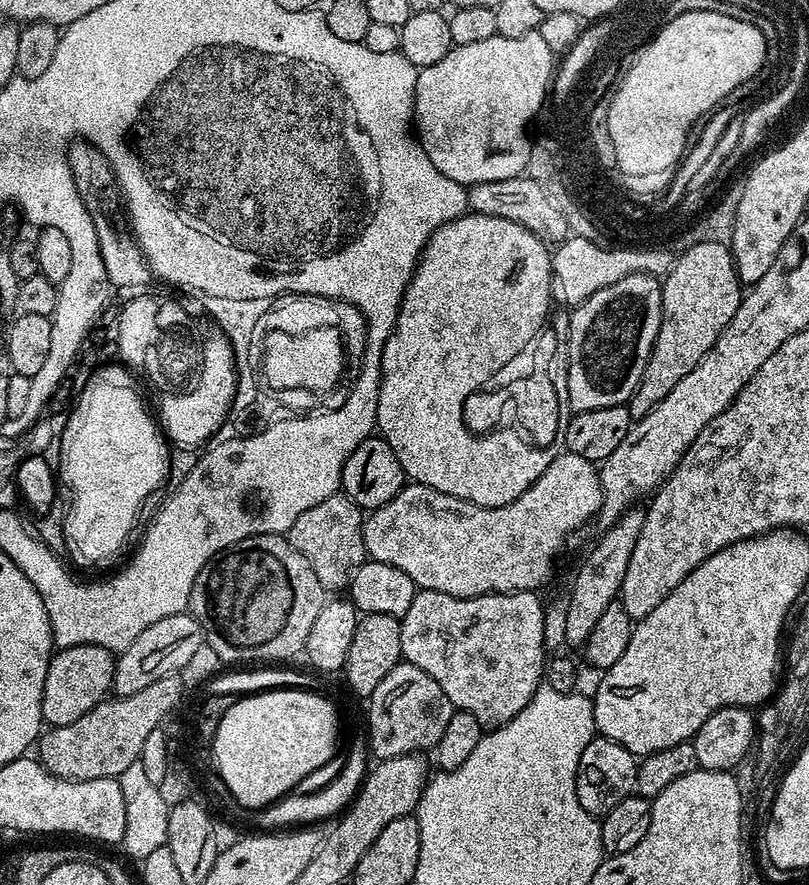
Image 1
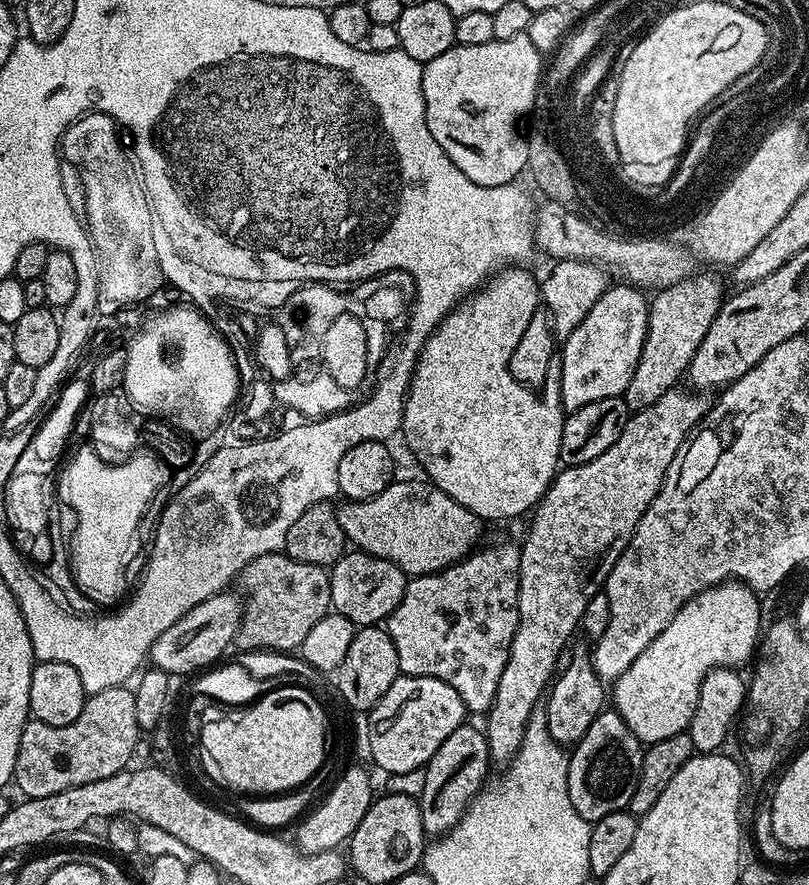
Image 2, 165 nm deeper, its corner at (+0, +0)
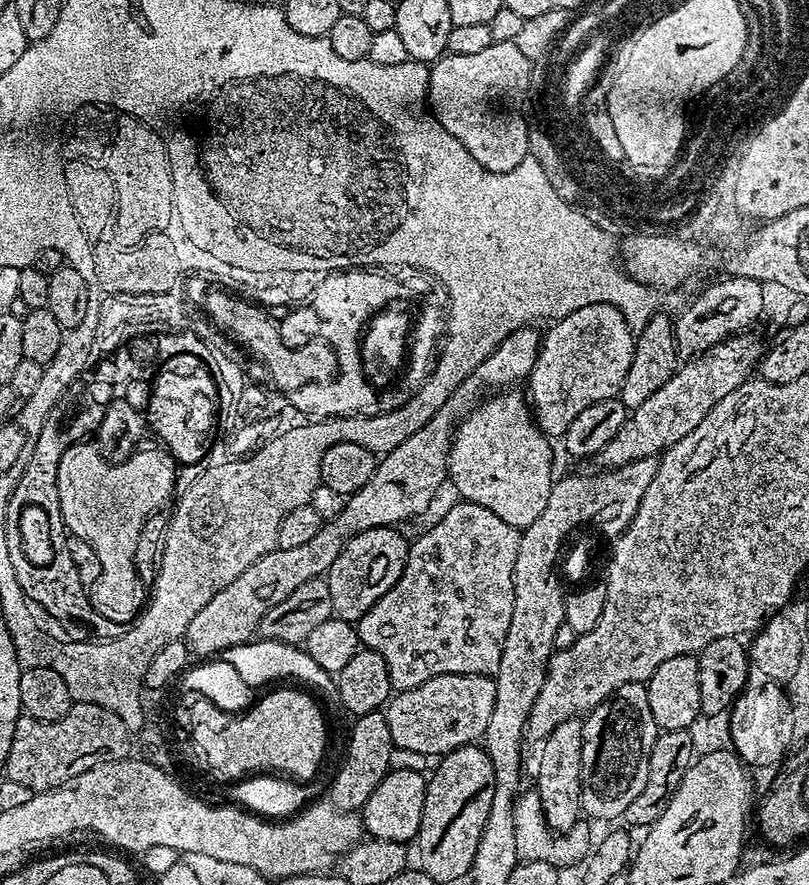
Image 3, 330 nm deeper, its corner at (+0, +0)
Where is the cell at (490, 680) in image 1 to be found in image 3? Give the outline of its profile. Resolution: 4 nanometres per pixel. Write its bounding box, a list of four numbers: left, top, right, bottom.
[356,502,521,689]

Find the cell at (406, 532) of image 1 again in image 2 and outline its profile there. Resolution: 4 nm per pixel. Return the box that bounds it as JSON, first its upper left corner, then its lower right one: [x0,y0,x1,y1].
[336,479,481,577]

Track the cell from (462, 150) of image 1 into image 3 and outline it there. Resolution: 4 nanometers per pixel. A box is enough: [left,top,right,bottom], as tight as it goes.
[431,42,533,172]

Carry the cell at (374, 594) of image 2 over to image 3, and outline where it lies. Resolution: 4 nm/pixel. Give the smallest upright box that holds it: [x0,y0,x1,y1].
[326,526,409,622]

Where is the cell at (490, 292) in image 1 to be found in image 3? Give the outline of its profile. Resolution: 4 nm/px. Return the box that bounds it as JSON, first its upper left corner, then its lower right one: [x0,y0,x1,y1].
[448,390,554,530]

